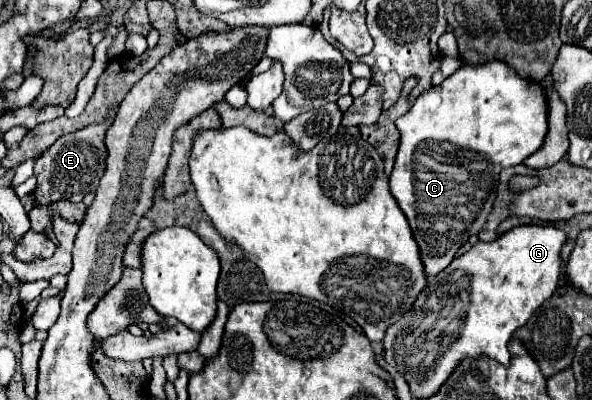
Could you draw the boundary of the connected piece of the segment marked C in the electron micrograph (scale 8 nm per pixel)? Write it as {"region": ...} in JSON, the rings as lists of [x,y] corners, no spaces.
{"region":[[[466,63],[440,85],[424,91],[412,109],[396,121],[396,127],[402,139],[390,175],[390,193],[412,227],[424,273],[434,277],[450,265],[456,251],[470,239],[470,235],[476,235],[482,229],[496,199],[500,171],[522,163],[542,147],[548,131],[546,91],[540,83],[520,77],[512,67],[508,67],[508,63]]]}

